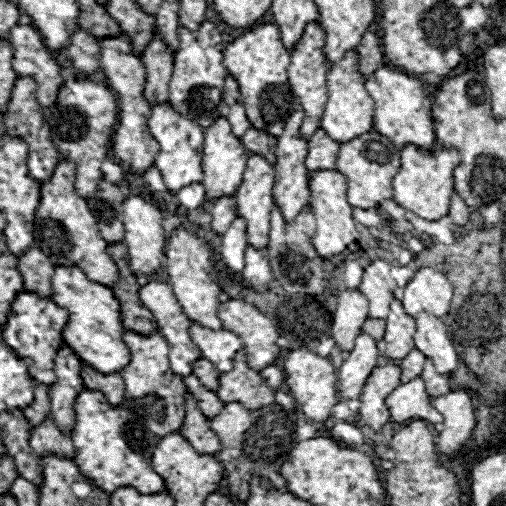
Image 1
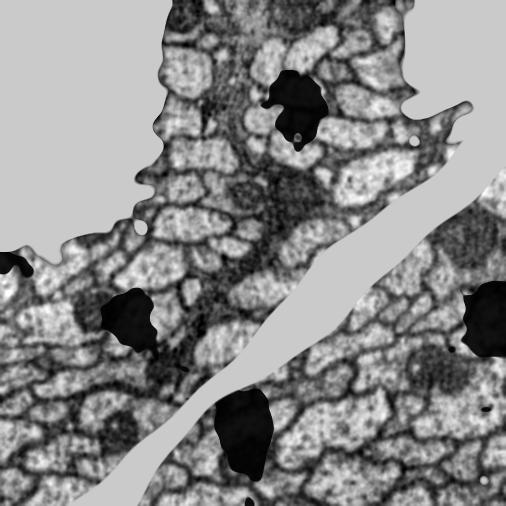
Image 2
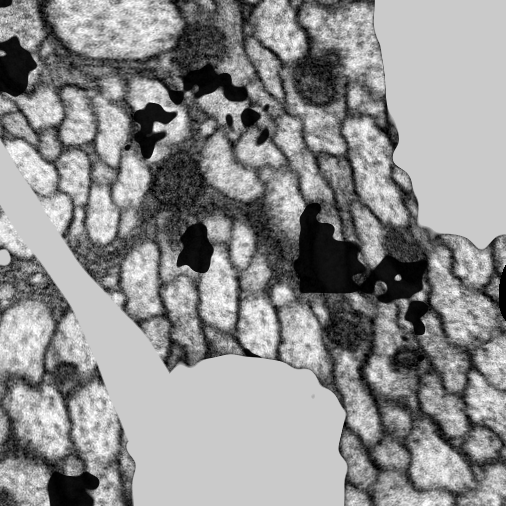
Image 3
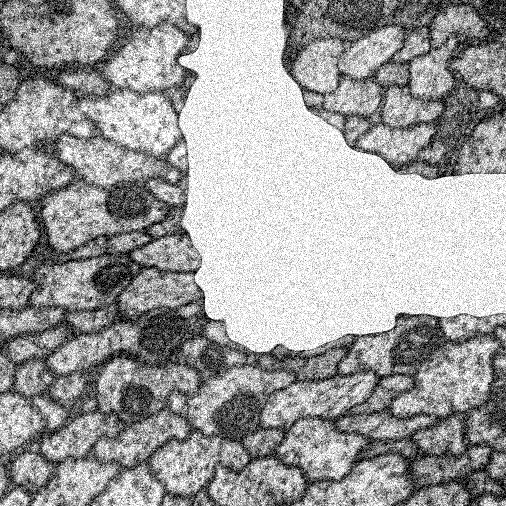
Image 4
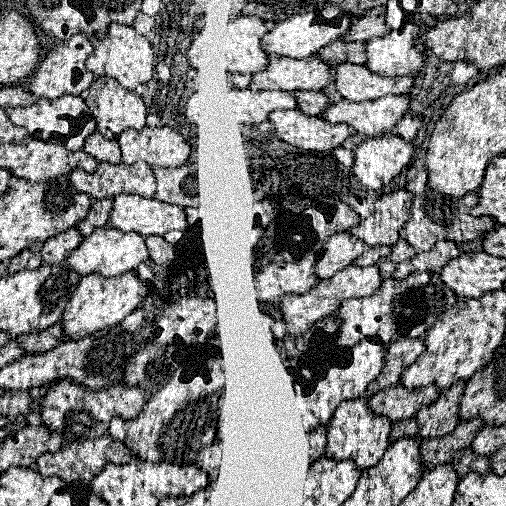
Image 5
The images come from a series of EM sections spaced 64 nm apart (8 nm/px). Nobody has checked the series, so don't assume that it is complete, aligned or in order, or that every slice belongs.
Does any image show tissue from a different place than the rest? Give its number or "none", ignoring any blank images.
none

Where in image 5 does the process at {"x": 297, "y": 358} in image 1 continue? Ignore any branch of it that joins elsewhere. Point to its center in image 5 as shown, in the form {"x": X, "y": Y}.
{"x": 377, "y": 162}

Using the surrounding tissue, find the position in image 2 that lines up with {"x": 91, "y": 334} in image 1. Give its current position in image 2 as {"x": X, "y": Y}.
{"x": 345, "y": 428}

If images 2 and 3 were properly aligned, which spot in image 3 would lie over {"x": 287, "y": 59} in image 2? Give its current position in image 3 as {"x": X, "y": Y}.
{"x": 44, "y": 193}

